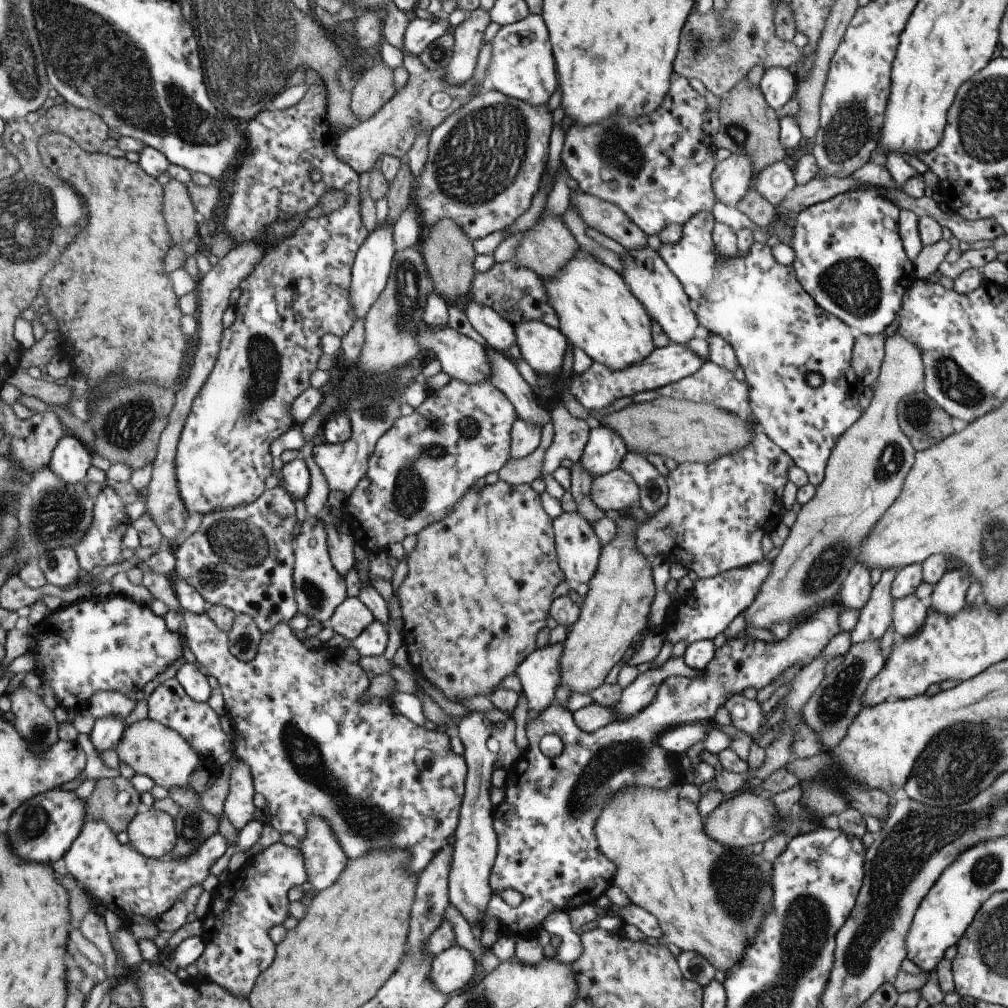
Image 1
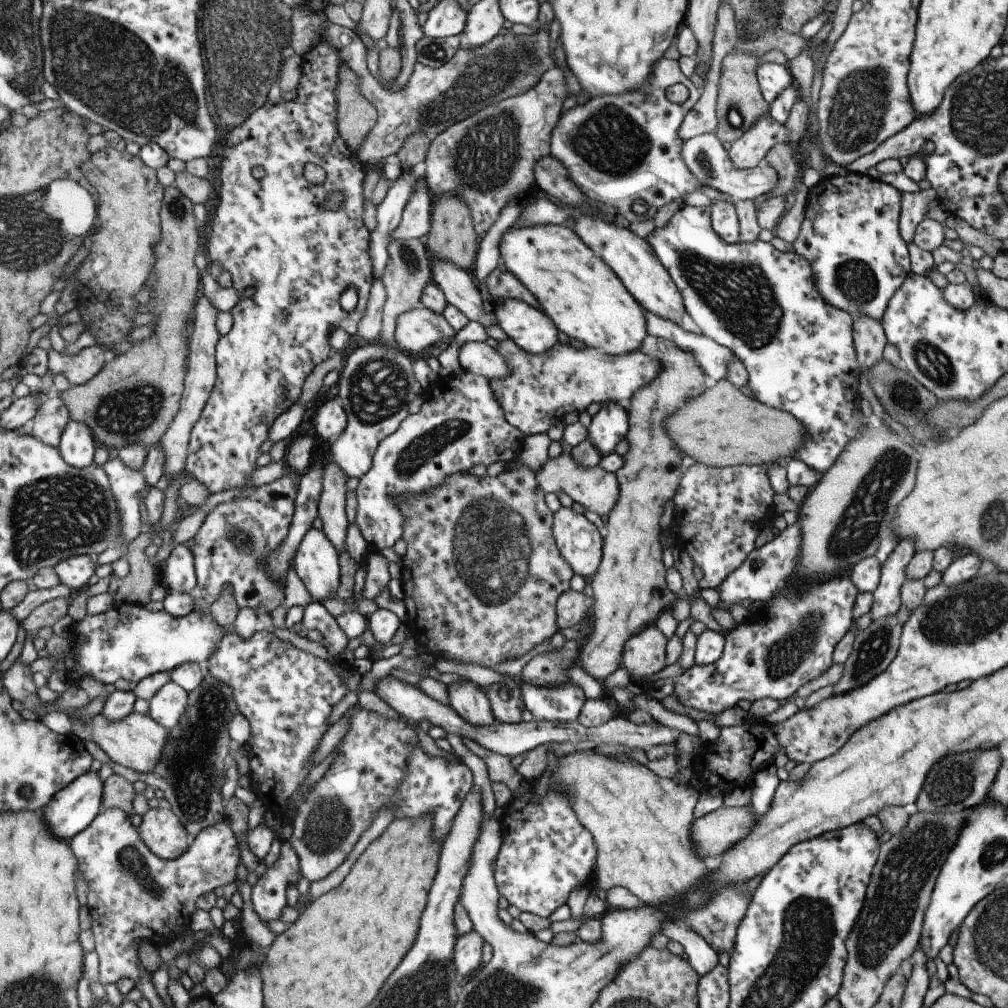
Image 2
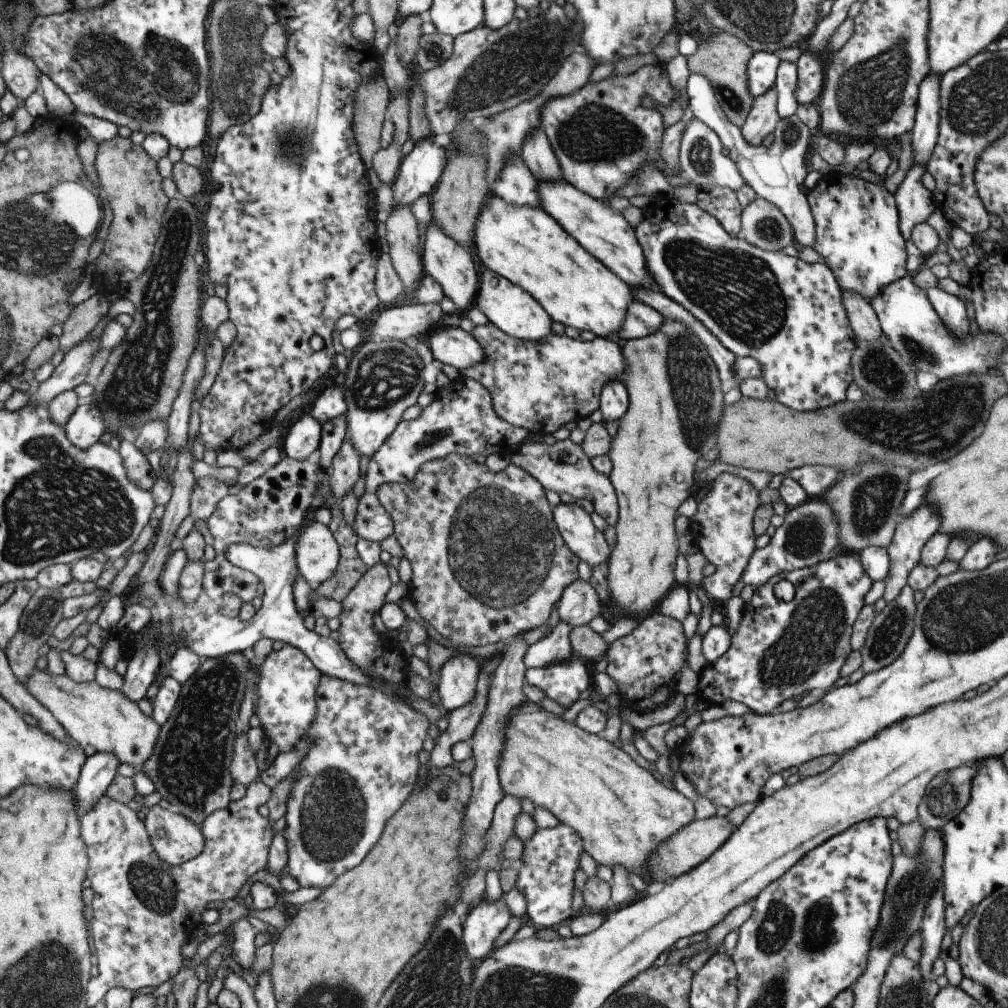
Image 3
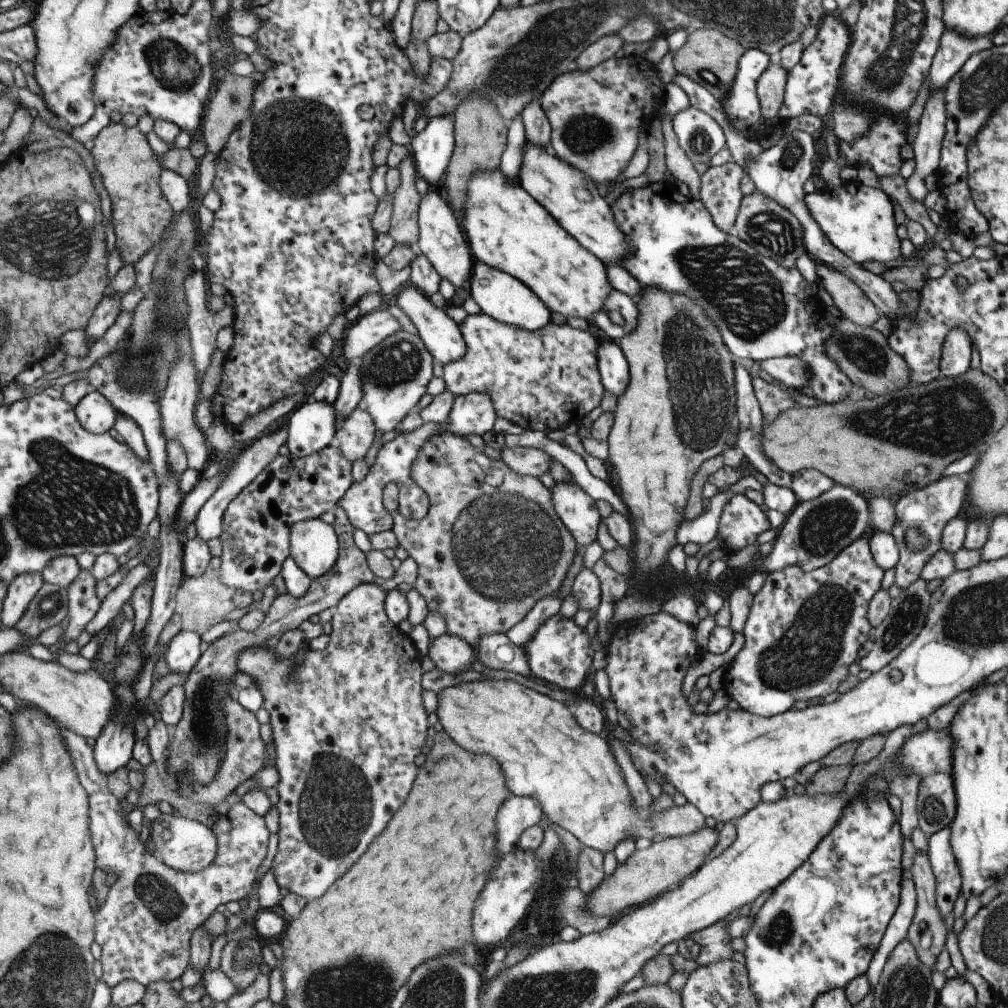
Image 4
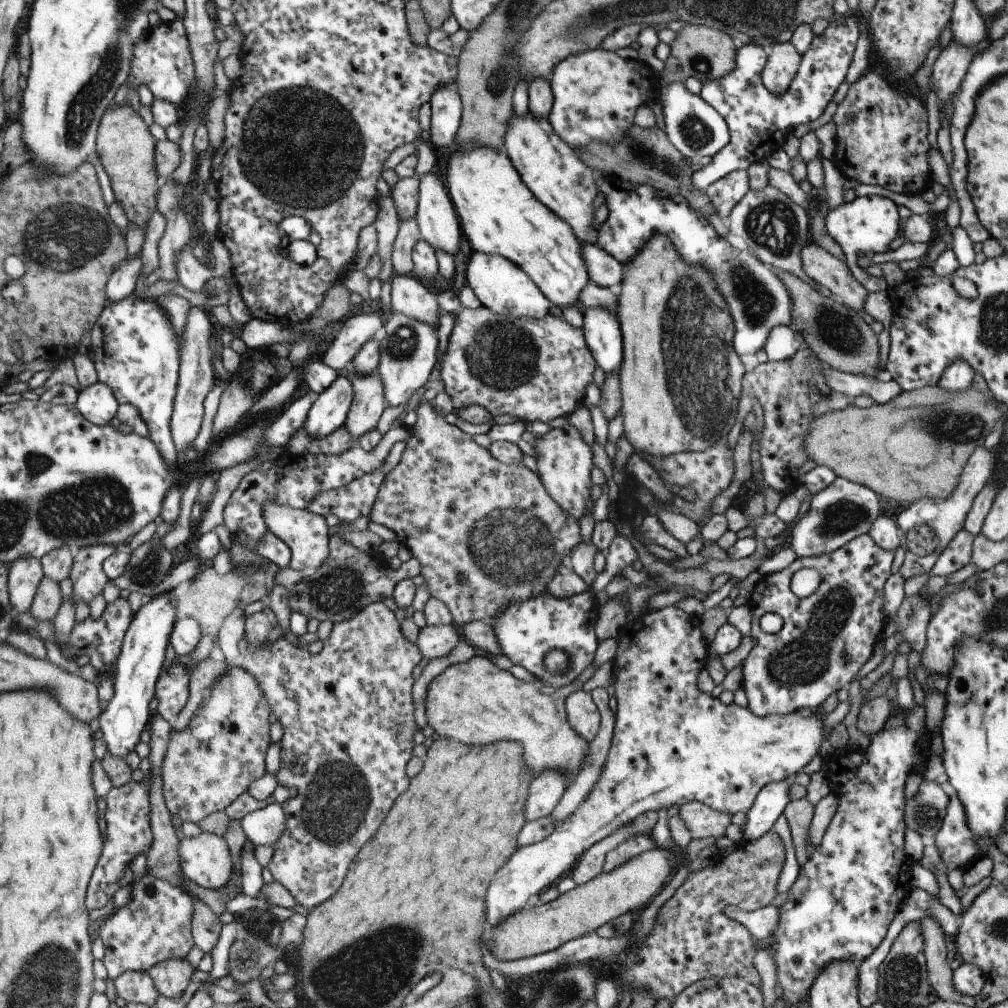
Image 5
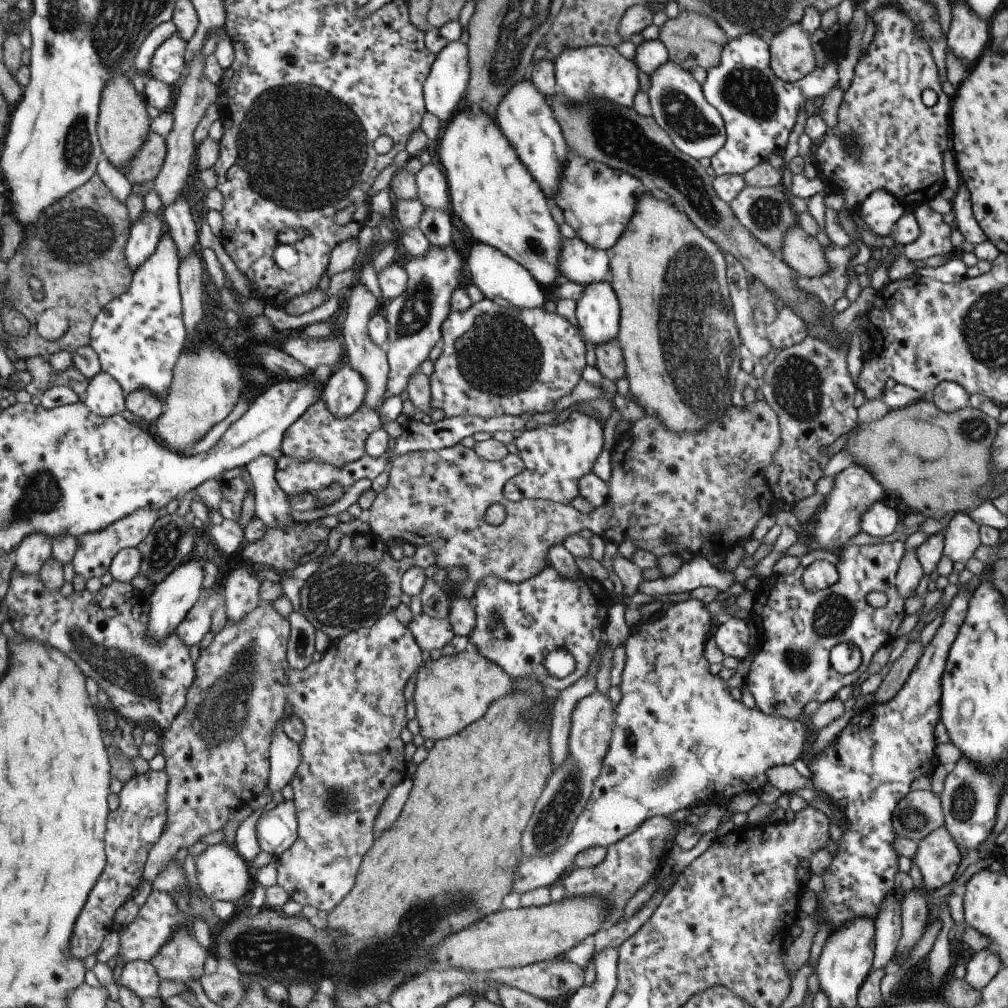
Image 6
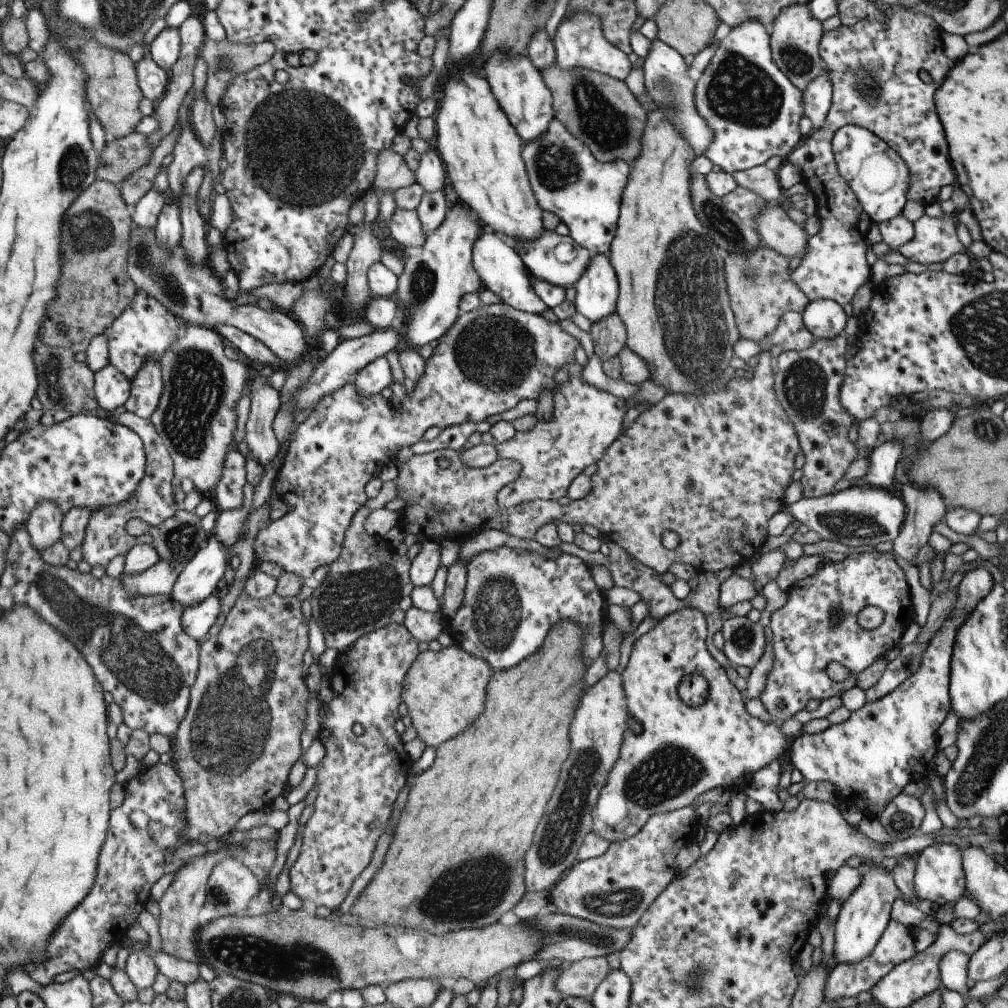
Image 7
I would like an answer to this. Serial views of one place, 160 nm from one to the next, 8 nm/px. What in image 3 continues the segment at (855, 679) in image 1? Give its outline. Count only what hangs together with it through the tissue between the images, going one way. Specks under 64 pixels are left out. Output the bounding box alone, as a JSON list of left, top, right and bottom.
[859,584,916,674]

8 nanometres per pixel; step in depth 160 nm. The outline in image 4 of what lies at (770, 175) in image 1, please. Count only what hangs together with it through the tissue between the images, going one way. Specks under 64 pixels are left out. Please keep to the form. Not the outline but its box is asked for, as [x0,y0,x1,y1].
[671,106,725,166]

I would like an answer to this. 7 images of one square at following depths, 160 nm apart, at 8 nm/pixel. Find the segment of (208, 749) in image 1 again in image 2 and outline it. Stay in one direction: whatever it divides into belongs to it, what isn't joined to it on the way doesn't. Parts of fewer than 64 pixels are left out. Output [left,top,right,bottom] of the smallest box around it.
[148,681,186,731]

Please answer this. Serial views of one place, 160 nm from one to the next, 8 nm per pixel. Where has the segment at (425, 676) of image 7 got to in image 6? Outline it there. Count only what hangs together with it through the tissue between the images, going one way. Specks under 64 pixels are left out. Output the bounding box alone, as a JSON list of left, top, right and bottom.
[412,649,514,743]

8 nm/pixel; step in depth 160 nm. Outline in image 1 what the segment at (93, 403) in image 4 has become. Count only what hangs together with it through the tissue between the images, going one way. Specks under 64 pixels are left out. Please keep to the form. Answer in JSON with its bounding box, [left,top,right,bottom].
[49,431,92,484]

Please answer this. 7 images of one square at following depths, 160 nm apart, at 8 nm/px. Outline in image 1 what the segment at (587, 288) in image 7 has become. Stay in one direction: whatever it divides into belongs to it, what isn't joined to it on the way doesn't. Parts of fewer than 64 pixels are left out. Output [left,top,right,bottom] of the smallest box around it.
[579,424,628,478]

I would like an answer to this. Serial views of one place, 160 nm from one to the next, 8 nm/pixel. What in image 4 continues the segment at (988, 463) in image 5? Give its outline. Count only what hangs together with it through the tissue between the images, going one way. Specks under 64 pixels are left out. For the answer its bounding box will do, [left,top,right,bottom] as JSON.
[890,475,967,589]

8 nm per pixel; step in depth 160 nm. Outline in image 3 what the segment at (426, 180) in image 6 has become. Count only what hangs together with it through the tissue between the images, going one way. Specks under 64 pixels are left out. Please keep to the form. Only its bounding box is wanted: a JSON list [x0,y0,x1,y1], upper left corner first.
[421,218,479,311]

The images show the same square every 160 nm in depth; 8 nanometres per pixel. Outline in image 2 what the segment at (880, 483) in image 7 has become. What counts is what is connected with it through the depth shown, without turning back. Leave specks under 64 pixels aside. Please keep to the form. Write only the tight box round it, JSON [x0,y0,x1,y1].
[715,521,801,611]

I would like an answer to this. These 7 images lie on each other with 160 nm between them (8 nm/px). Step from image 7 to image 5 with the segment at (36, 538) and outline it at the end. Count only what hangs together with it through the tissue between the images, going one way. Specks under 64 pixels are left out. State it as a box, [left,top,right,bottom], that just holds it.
[9,557,45,618]

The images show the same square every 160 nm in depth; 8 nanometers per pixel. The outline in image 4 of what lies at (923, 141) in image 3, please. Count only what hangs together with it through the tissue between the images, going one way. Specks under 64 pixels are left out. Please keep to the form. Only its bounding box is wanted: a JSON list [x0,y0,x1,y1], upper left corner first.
[928,29,992,95]

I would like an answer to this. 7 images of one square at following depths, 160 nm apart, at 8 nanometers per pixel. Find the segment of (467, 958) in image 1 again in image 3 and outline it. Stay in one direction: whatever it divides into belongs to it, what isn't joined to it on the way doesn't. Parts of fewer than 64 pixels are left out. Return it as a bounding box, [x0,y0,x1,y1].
[461,899,511,960]

